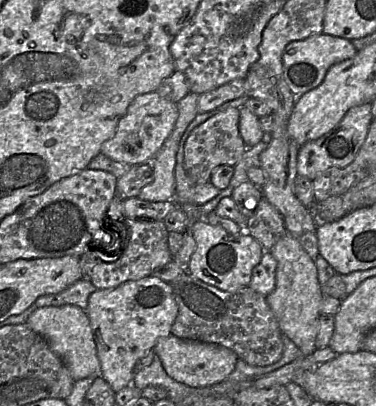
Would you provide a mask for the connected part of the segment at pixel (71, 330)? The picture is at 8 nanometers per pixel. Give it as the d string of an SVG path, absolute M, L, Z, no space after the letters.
M74 305L44 306L33 311L26 321L31 330L43 336L50 348L62 359L75 381L100 376L100 362L89 317Z

